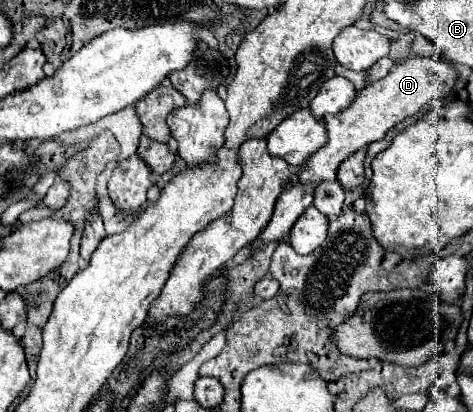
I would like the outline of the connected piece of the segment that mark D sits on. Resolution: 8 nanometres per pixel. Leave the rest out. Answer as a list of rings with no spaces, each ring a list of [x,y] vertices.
[[[440,55],[412,57],[402,61],[400,65],[394,65],[384,79],[372,81],[368,87],[364,87],[342,113],[326,117],[330,141],[322,149],[312,153],[308,161],[298,169],[300,183],[318,185],[322,181],[336,181],[336,171],[346,157],[350,157],[362,147],[368,147],[374,141],[380,141],[392,127],[416,115],[434,97],[450,93],[452,87],[454,87],[454,71],[446,65],[446,61]]]

